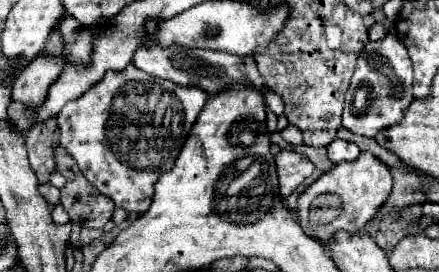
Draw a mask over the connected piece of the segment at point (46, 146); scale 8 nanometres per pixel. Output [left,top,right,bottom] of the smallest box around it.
[24,116,56,184]

